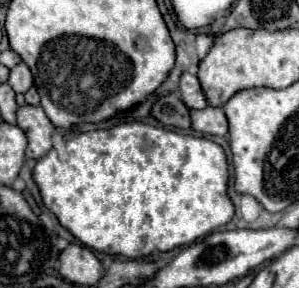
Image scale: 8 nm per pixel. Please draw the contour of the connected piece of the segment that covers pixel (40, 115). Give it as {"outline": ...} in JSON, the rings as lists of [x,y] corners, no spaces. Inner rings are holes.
{"outline":[[[29,104],[21,106],[17,110],[17,126],[29,138],[29,146],[25,152],[27,158],[43,158],[51,150],[53,146],[51,136],[55,126],[51,124],[41,106],[29,106]]]}

